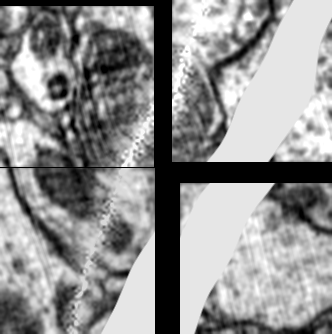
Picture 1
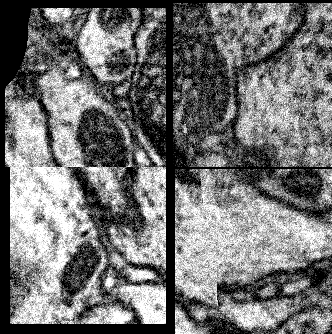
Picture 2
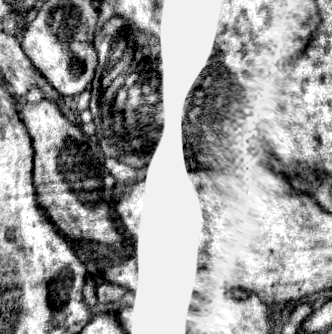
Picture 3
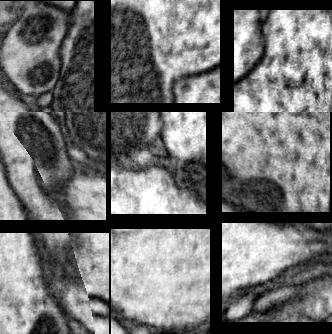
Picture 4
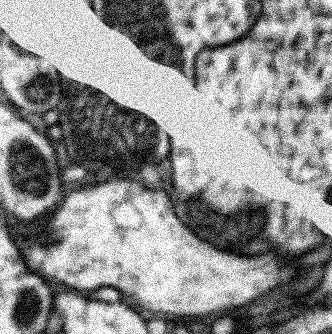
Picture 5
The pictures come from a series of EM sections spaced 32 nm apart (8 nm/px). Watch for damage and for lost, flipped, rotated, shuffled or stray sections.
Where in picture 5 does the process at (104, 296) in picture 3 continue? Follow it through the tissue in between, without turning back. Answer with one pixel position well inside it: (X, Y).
(107, 295)

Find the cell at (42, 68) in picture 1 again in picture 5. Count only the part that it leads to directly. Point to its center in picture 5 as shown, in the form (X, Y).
(28, 68)

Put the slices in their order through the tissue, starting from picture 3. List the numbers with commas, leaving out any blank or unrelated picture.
3, 1, 2, 4, 5

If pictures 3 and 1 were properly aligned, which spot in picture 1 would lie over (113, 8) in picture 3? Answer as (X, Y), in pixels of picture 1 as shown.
(86, 19)

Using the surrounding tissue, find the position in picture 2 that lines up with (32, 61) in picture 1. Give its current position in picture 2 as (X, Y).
(96, 36)

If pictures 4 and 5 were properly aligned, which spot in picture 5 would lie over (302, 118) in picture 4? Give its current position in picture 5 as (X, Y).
(301, 109)

